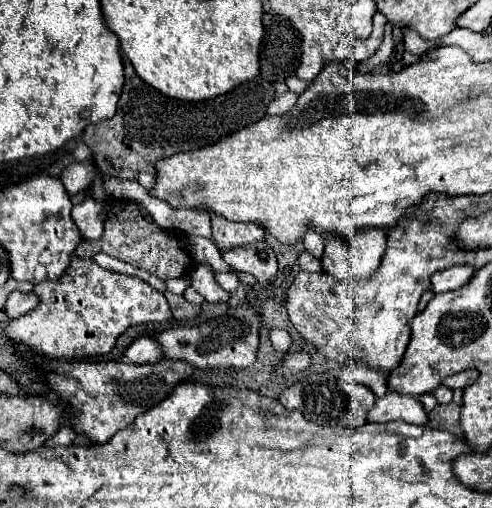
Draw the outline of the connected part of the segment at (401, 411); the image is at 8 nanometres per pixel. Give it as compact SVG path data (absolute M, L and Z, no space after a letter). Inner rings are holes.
M389 392L389 394L385 394L383 398L379 398L375 402L375 408L371 408L367 420L369 422L405 420L409 424L427 424L429 414L415 396Z

